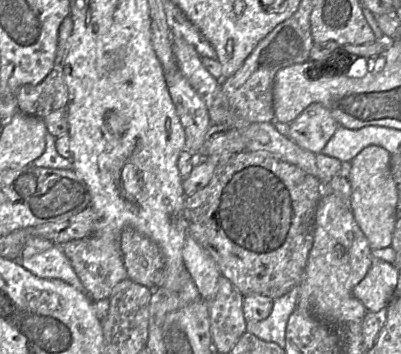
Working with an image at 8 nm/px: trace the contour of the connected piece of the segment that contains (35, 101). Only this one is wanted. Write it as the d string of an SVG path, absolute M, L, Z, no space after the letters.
M67 16L58 30L56 58L52 71L40 83L26 84L18 88L16 92L18 111L43 119L56 110L66 108L68 90L64 80L63 63L72 29L73 21Z

